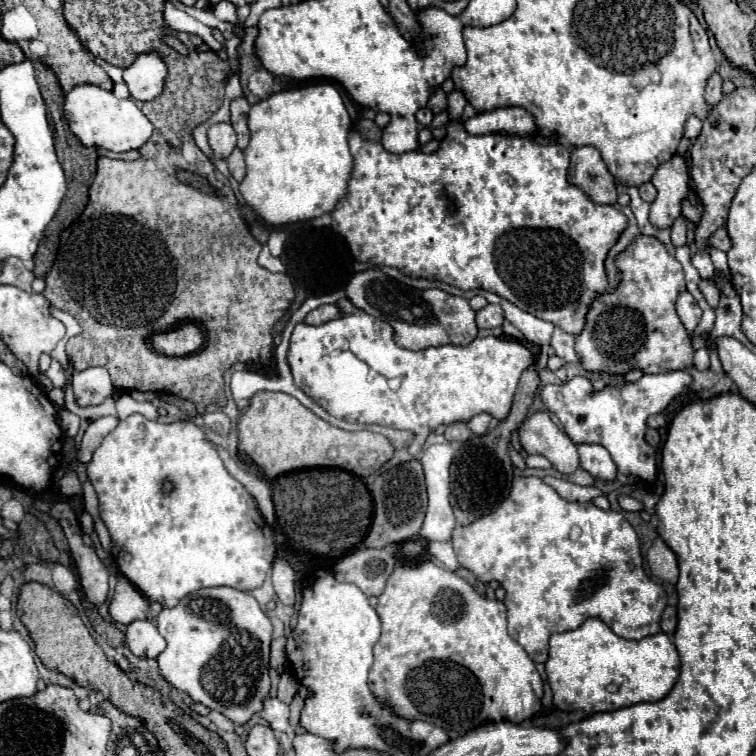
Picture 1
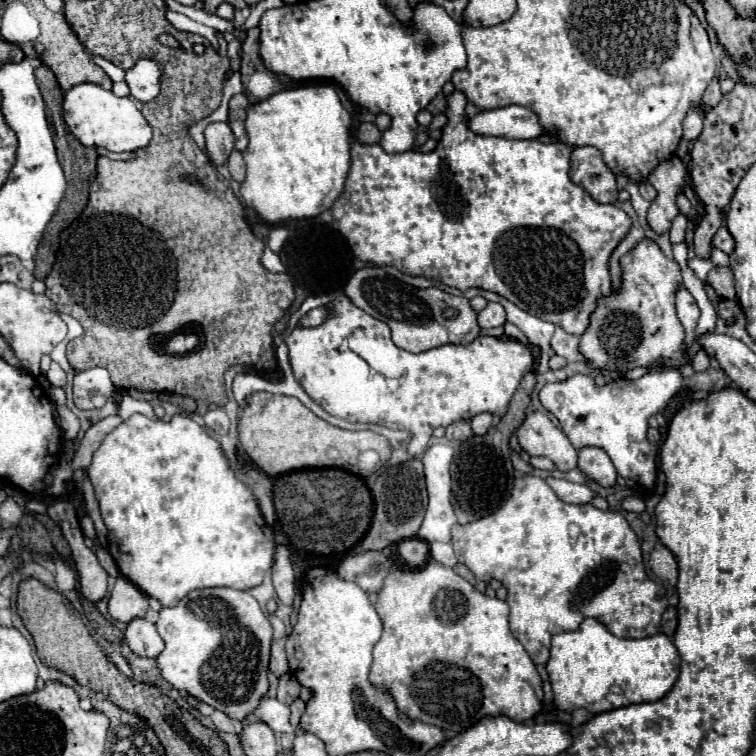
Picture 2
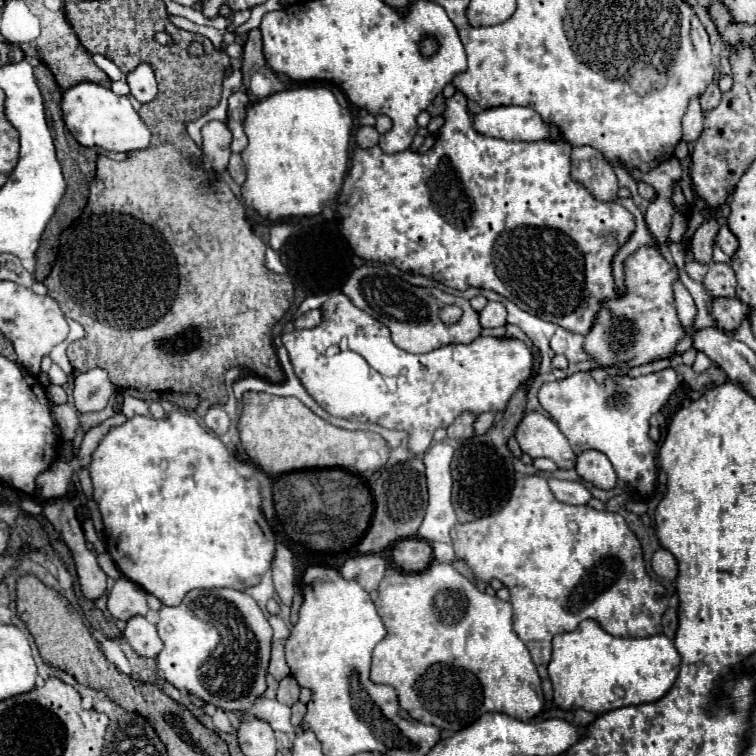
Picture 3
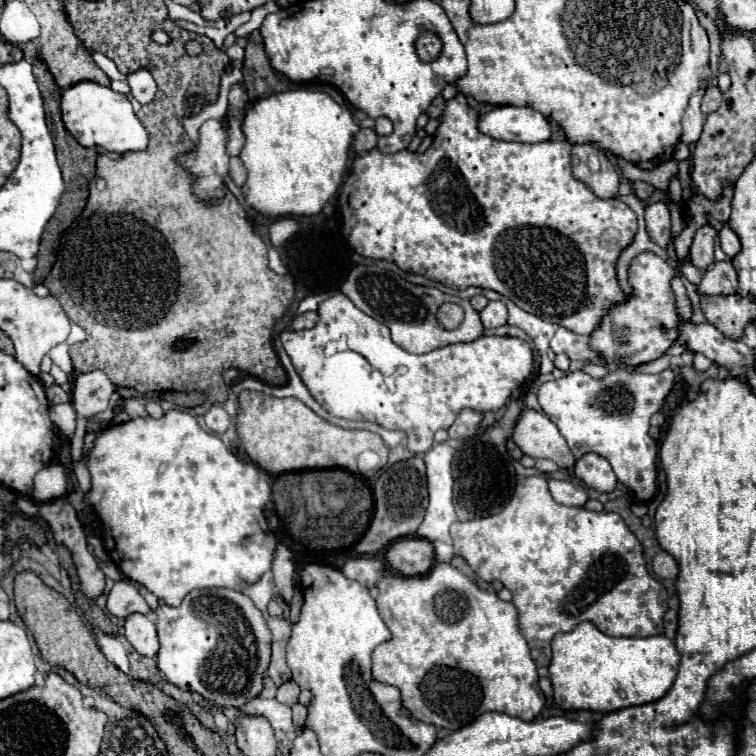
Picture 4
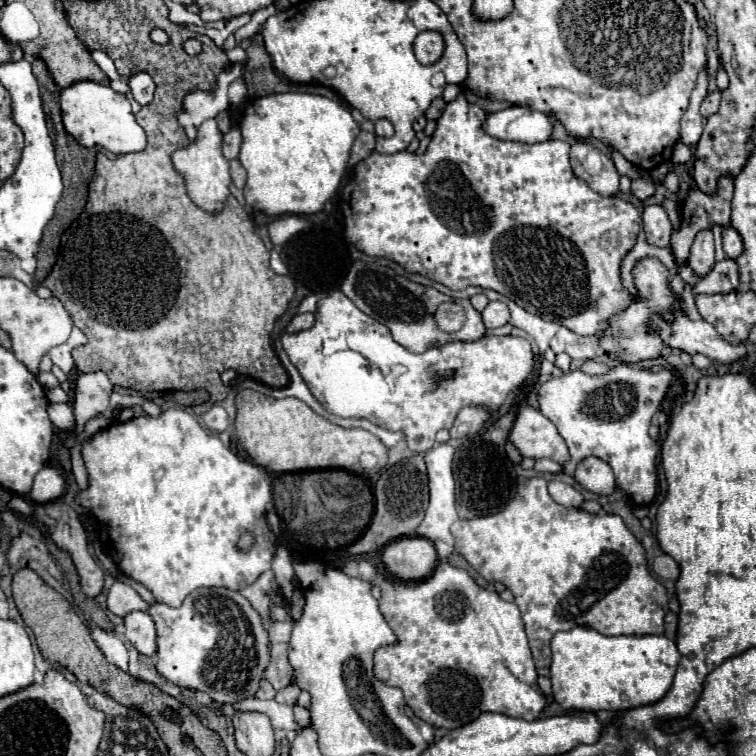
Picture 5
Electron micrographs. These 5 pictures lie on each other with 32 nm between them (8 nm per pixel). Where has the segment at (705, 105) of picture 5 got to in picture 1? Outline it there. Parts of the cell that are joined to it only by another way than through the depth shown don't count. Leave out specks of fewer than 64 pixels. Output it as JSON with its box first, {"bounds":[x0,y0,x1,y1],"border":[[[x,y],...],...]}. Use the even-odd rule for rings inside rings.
{"bounds":[704,74,722,106],"border":[[[712,74],[710,80],[708,80],[708,86],[706,86],[706,92],[704,92],[704,98],[710,106],[716,106],[722,98],[722,78],[720,74]]]}

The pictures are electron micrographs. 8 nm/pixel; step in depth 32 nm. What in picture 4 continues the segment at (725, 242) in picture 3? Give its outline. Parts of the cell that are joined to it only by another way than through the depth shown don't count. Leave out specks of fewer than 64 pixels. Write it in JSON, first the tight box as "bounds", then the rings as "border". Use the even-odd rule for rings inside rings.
{"bounds":[720,224,742,258],"border":[[[724,224],[724,228],[720,230],[720,244],[722,244],[722,250],[726,252],[728,258],[734,258],[742,248],[740,238],[736,236],[736,232],[728,224]]]}

